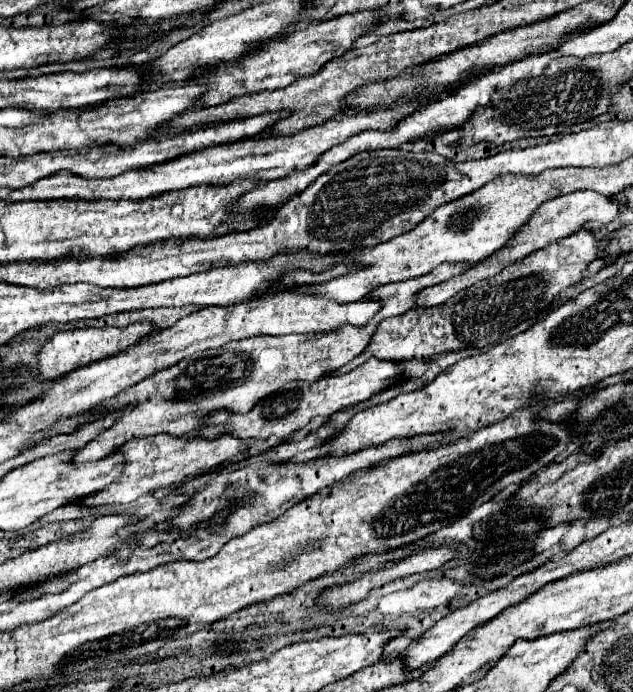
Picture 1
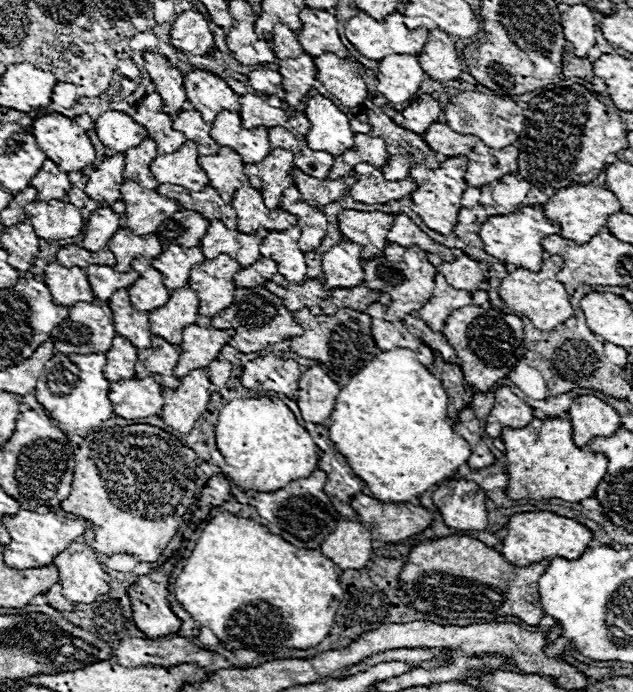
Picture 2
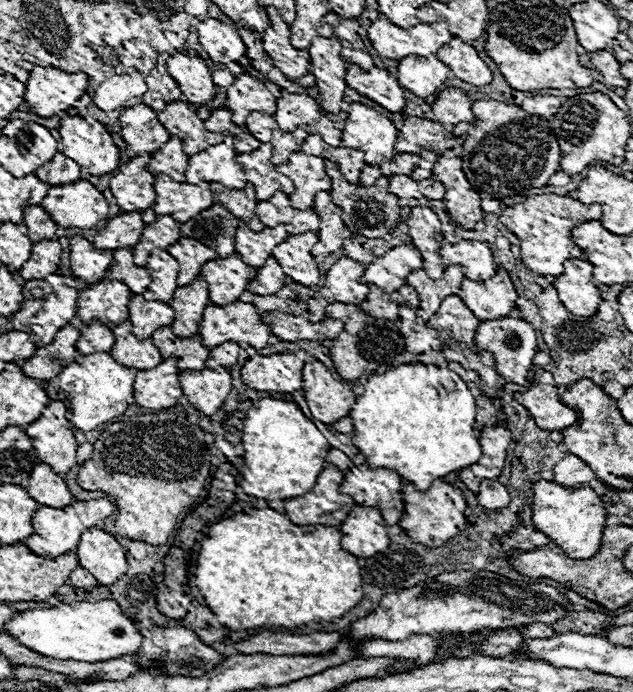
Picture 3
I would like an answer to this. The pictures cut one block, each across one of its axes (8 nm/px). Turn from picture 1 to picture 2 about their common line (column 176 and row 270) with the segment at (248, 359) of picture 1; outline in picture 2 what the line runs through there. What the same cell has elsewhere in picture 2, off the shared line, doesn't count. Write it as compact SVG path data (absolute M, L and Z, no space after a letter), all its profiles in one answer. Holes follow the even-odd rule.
M388 244L382 256L376 260L364 260L364 284L372 290L380 290L390 294L392 304L388 306L388 314L402 320L408 312L418 312L434 290L434 274L436 268L428 262L424 250L420 248L400 248L396 244Z

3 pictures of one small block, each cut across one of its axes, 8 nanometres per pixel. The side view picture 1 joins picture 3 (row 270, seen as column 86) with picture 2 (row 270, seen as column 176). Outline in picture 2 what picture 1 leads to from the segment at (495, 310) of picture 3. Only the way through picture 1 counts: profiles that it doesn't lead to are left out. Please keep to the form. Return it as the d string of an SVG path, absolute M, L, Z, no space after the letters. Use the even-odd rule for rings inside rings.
M460 256L454 258L452 262L438 262L436 270L448 280L450 286L458 288L458 290L478 290L480 284L484 282L484 272L478 268L478 262L468 258L468 256Z

